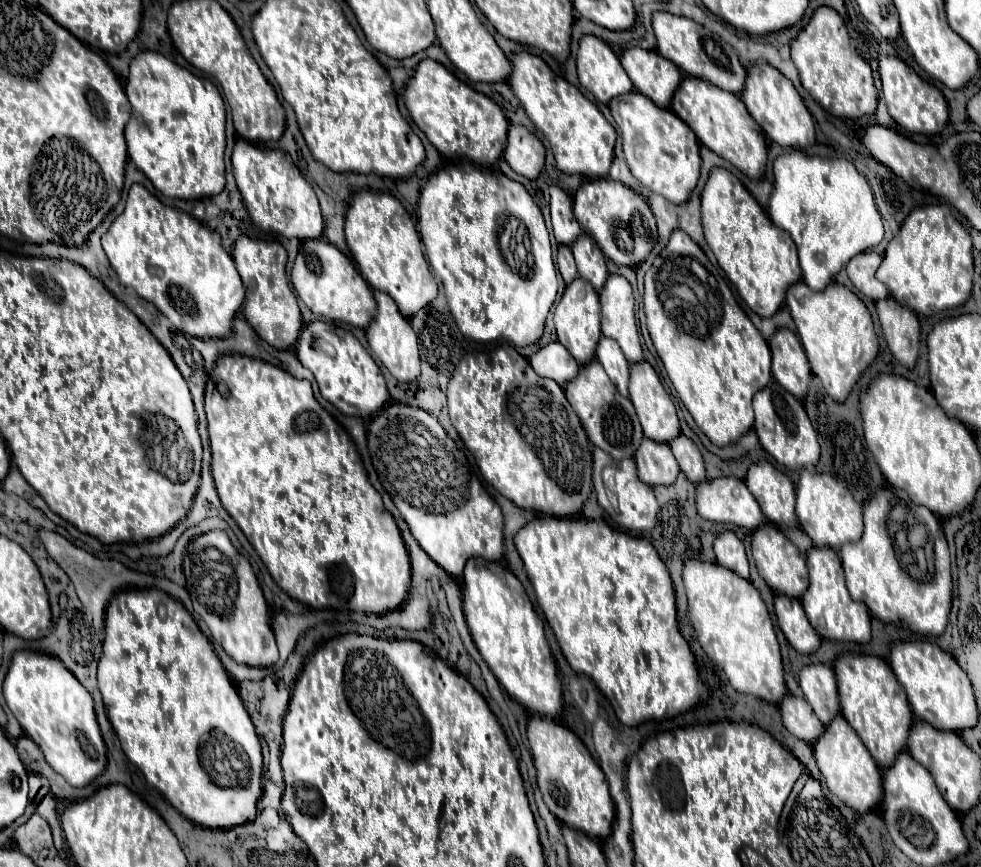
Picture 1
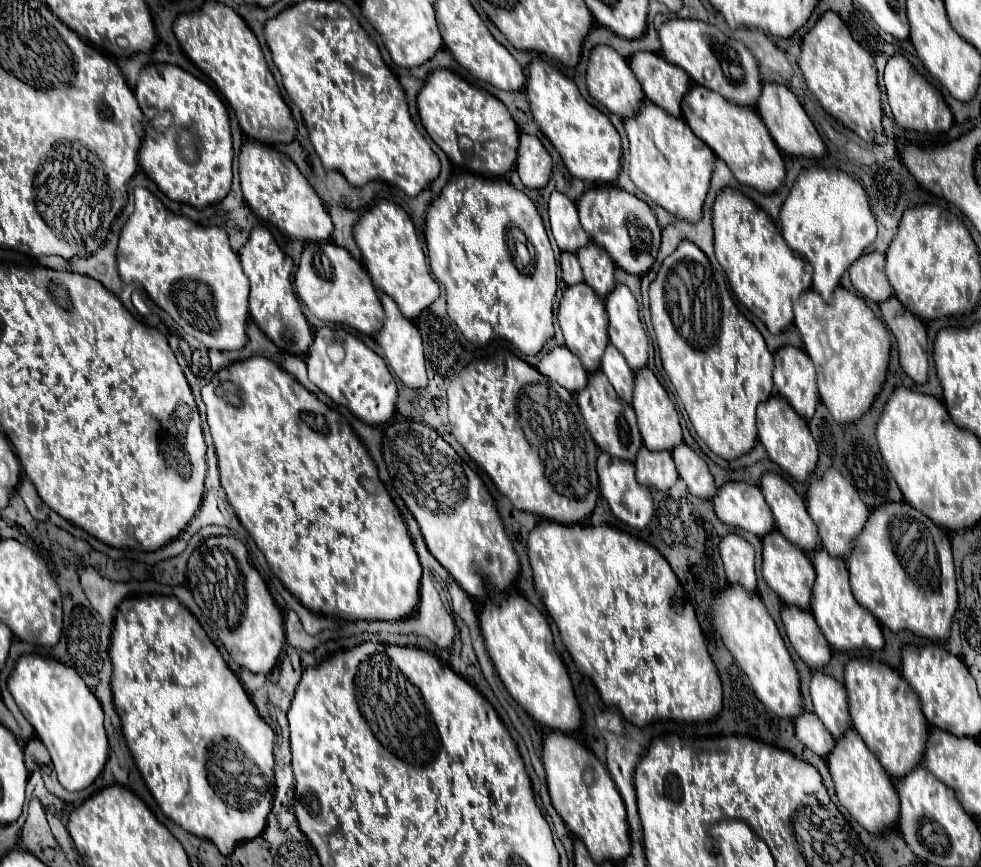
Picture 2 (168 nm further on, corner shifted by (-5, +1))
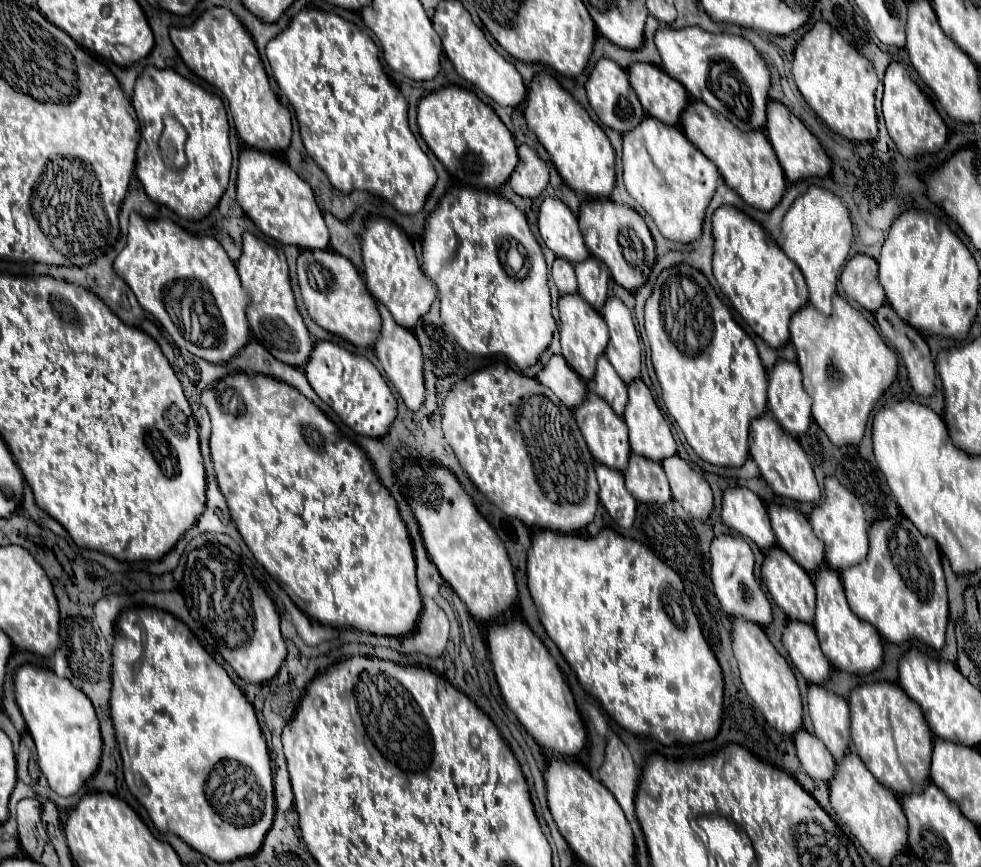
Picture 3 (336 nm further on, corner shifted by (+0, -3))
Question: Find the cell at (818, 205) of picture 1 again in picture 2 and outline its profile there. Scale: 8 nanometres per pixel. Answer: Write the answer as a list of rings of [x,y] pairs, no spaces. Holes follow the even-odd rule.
[[[810,167],[800,173],[798,181],[794,183],[788,199],[782,205],[780,211],[780,233],[784,241],[794,249],[800,257],[808,259],[808,263],[814,269],[814,281],[812,289],[822,295],[826,303],[832,303],[832,293],[840,285],[840,277],[844,271],[872,245],[876,239],[876,219],[870,213],[866,191],[858,181],[854,181],[848,173],[838,169],[822,169],[822,167]]]

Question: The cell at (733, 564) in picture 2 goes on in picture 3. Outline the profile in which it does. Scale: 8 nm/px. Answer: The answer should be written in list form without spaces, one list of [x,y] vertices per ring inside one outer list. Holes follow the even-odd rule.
[[[719,535],[711,543],[711,563],[713,563],[711,579],[713,579],[715,595],[721,603],[721,609],[727,615],[745,617],[745,619],[749,619],[761,627],[769,625],[771,623],[771,605],[769,605],[763,589],[759,587],[755,575],[753,575],[755,559],[753,559],[751,547],[741,537]]]

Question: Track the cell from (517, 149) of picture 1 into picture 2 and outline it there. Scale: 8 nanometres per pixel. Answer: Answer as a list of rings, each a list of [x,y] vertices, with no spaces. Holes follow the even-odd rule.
[[[520,135],[520,147],[518,147],[518,161],[516,171],[520,175],[520,181],[528,189],[542,189],[546,187],[550,175],[552,175],[552,157],[544,149],[538,137],[534,135]]]

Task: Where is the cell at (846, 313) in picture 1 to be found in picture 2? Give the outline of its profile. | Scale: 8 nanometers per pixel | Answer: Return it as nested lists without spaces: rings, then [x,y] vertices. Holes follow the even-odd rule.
[[[844,287],[834,291],[834,303],[826,305],[812,289],[794,299],[794,325],[800,331],[804,351],[816,365],[818,393],[836,423],[856,423],[864,417],[880,393],[890,361],[890,337],[872,309]]]

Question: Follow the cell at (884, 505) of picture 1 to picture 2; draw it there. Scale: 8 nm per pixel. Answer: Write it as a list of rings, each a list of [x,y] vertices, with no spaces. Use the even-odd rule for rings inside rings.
[[[906,501],[882,505],[872,511],[864,531],[856,541],[856,549],[848,557],[848,571],[856,601],[890,631],[912,631],[918,637],[936,641],[946,641],[950,637],[950,623],[958,607],[958,593],[948,535]]]

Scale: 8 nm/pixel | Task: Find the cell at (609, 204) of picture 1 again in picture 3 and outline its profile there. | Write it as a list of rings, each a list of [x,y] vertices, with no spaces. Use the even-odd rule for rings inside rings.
[[[597,197],[583,205],[579,213],[579,229],[591,255],[605,261],[611,277],[629,291],[637,291],[649,277],[655,263],[655,243],[645,219],[627,205]]]

